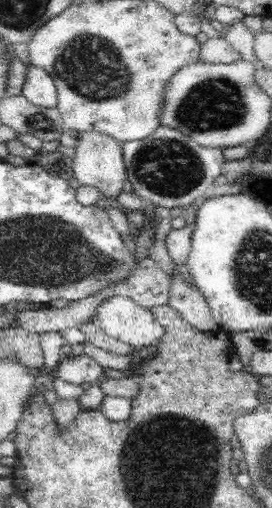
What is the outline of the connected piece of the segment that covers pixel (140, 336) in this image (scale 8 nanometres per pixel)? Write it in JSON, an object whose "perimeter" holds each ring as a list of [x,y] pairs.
{"perimeter":[[[113,296],[102,302],[96,322],[109,337],[134,348],[158,344],[165,335],[165,327],[155,319],[153,311],[143,309],[127,296]]]}

